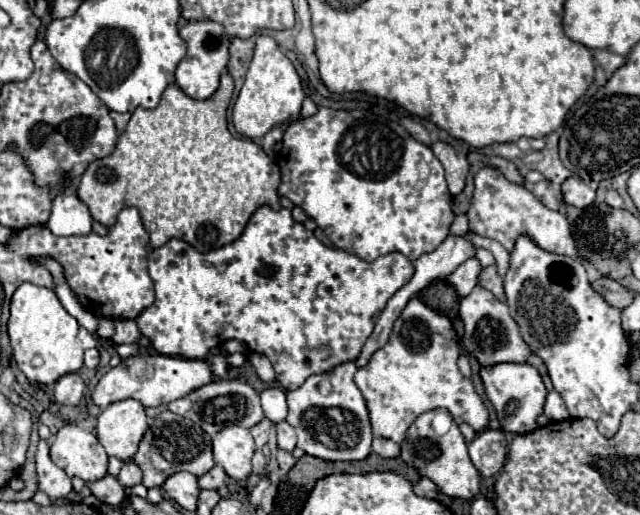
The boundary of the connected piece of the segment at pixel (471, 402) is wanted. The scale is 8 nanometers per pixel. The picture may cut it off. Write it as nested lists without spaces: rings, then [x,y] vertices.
[[[412,297],[396,319],[388,343],[354,375],[354,383],[366,399],[374,437],[402,443],[406,429],[414,419],[438,407],[448,409],[458,425],[468,423],[476,433],[484,431],[488,427],[488,409],[472,381],[460,373],[456,365],[458,355],[460,347],[452,323],[444,315],[434,313],[420,299]]]

